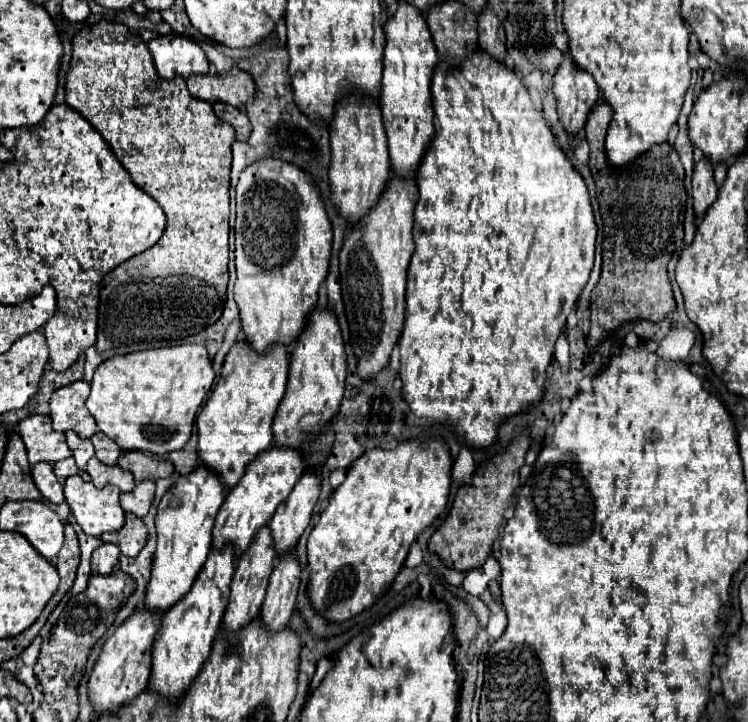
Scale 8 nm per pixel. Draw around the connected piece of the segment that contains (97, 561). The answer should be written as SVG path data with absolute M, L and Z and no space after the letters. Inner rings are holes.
M102 544L92 554L92 572L98 574L114 572L118 566L118 558L120 558L120 548L116 548L114 544Z

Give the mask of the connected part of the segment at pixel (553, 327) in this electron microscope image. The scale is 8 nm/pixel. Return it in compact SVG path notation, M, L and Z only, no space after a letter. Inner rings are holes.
M476 48L468 60L464 60L464 70L440 60L432 78L432 108L434 108L434 136L430 146L416 170L416 182L420 190L420 200L416 204L414 220L414 244L416 250L408 268L406 286L406 320L400 336L400 378L404 382L404 400L410 404L406 416L408 424L436 424L448 422L458 434L466 438L470 448L486 448L496 440L496 428L502 418L522 412L528 404L536 404L542 398L546 368L552 362L554 342L562 332L566 318L578 300L582 288L588 282L594 264L594 244L596 244L596 222L590 204L588 186L582 174L574 168L566 152L560 148L558 138L546 124L544 114L532 104L528 88L522 84L518 74L510 70L504 62L494 60L482 48Z

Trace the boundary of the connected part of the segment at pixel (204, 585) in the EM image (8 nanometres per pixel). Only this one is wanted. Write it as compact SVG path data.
M210 552L190 592L178 604L174 604L170 612L164 612L162 626L152 648L152 674L148 680L148 688L168 698L180 698L190 688L192 680L210 654L216 632L220 630L220 622L228 604L234 564L236 560L234 556L230 556L230 552Z

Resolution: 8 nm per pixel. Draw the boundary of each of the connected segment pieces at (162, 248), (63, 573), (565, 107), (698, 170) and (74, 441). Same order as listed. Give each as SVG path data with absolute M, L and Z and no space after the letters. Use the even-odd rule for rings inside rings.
M100 20L94 26L86 26L82 28L74 38L72 38L72 46L74 46L74 56L70 62L70 70L66 74L66 104L72 106L76 112L80 112L100 134L102 138L108 142L108 146L112 148L112 152L116 154L116 158L122 162L122 166L130 172L132 180L136 186L140 186L142 190L146 190L164 210L166 214L166 230L162 234L162 238L158 240L158 244L146 252L142 252L140 256L134 256L126 262L122 262L118 268L114 268L110 274L104 276L102 286L100 286L100 306L98 306L98 336L96 336L96 352L102 354L106 352L106 358L114 356L114 354L130 354L134 350L150 350L150 348L162 348L162 346L180 346L186 342L186 338L200 334L202 330L206 330L208 326L212 326L216 320L220 320L222 316L222 286L228 284L228 276L224 274L222 278L222 270L228 268L228 186L230 186L230 162L232 162L232 126L222 122L212 106L204 100L198 100L194 96L190 96L186 82L182 78L174 78L174 80L162 80L154 68L150 50L146 46L146 42L130 32L124 24L116 24L116 22L106 22Z
M66 524L64 546L62 546L62 550L58 552L58 558L56 558L56 570L60 574L60 580L74 580L78 562L80 562L78 538L76 538L76 532L72 530L72 526Z
M564 50L562 64L554 74L552 90L558 98L560 122L564 124L568 134L578 134L584 128L590 108L600 98L594 76L582 72L582 68L578 68L578 64L570 60L570 52Z
M702 156L694 166L692 192L694 192L694 212L696 212L696 216L704 216L708 206L718 196L718 186L714 182L712 164L706 160L706 156Z
M66 432L66 442L68 442L68 448L72 450L72 456L74 456L78 468L84 470L88 460L94 456L92 442L90 440L80 440L74 432Z

